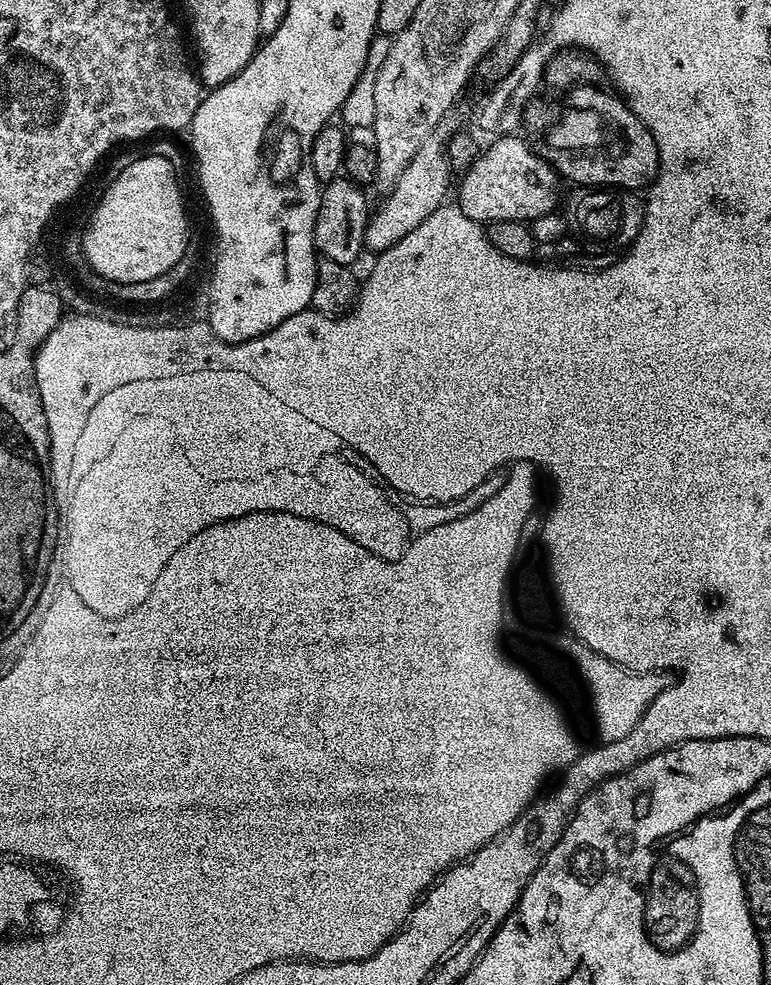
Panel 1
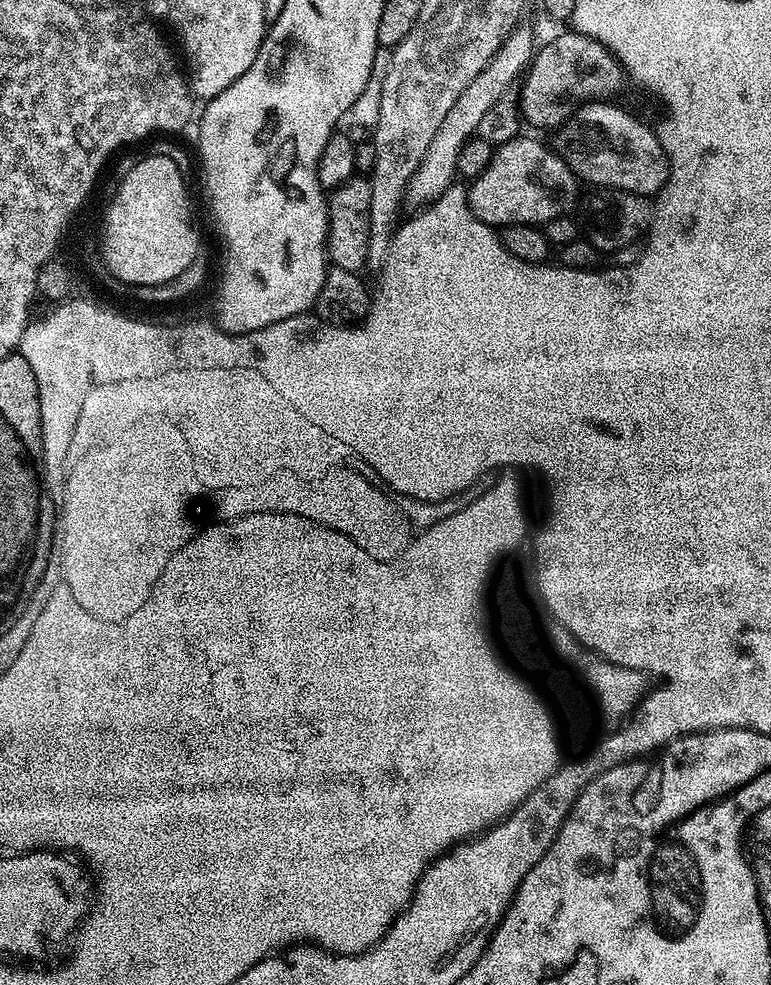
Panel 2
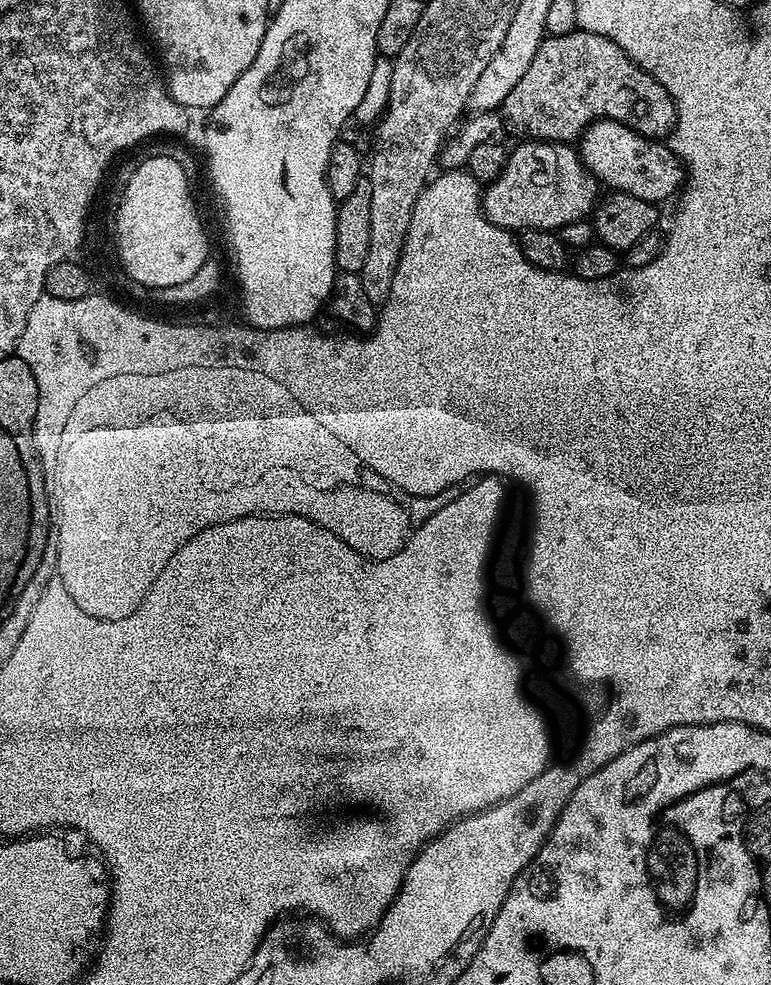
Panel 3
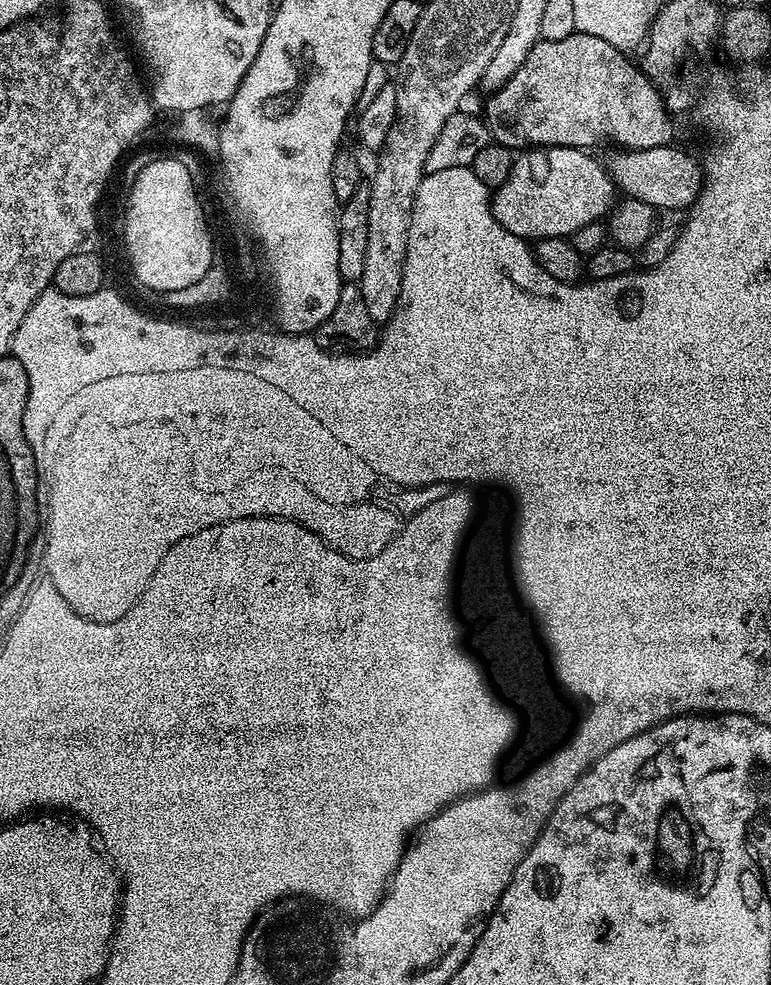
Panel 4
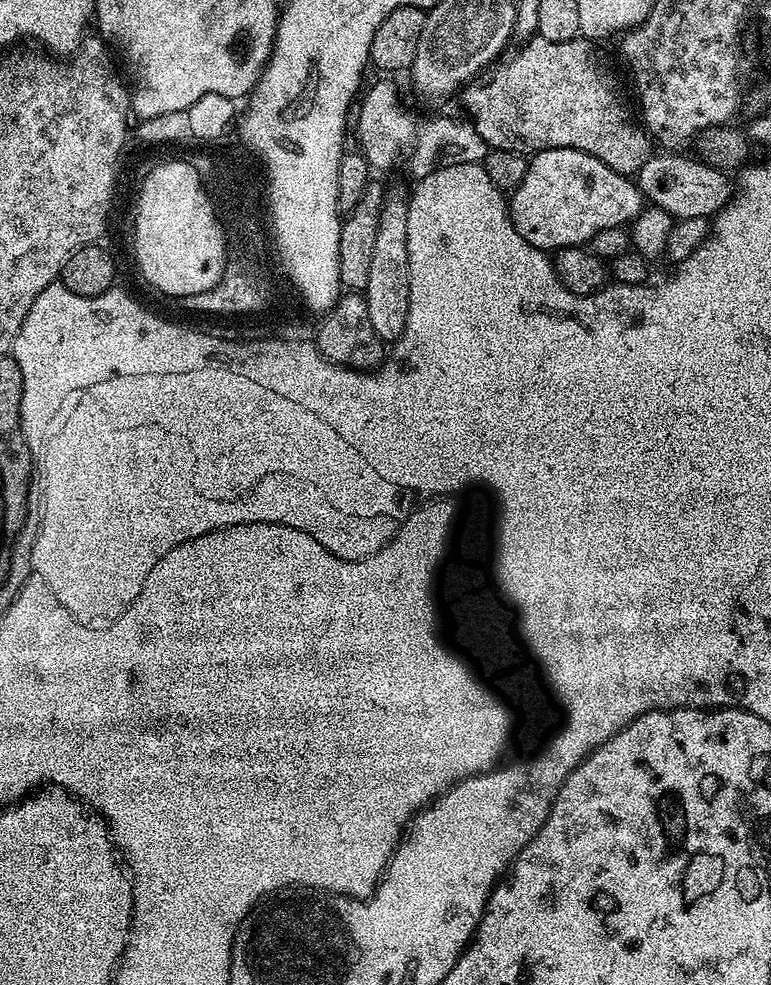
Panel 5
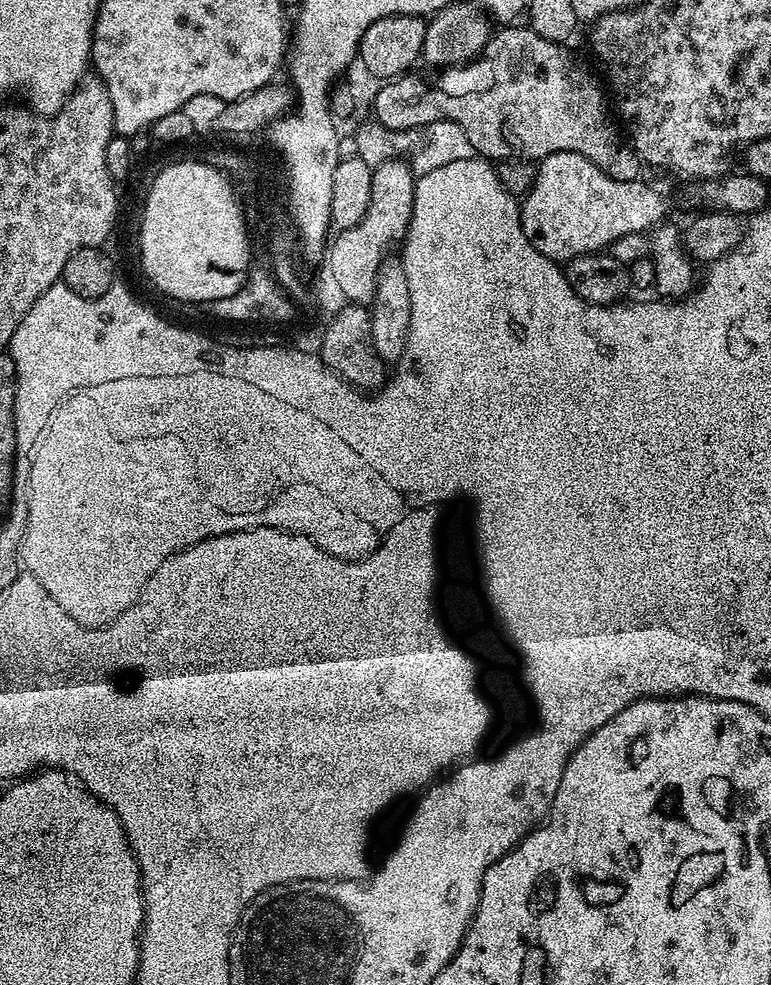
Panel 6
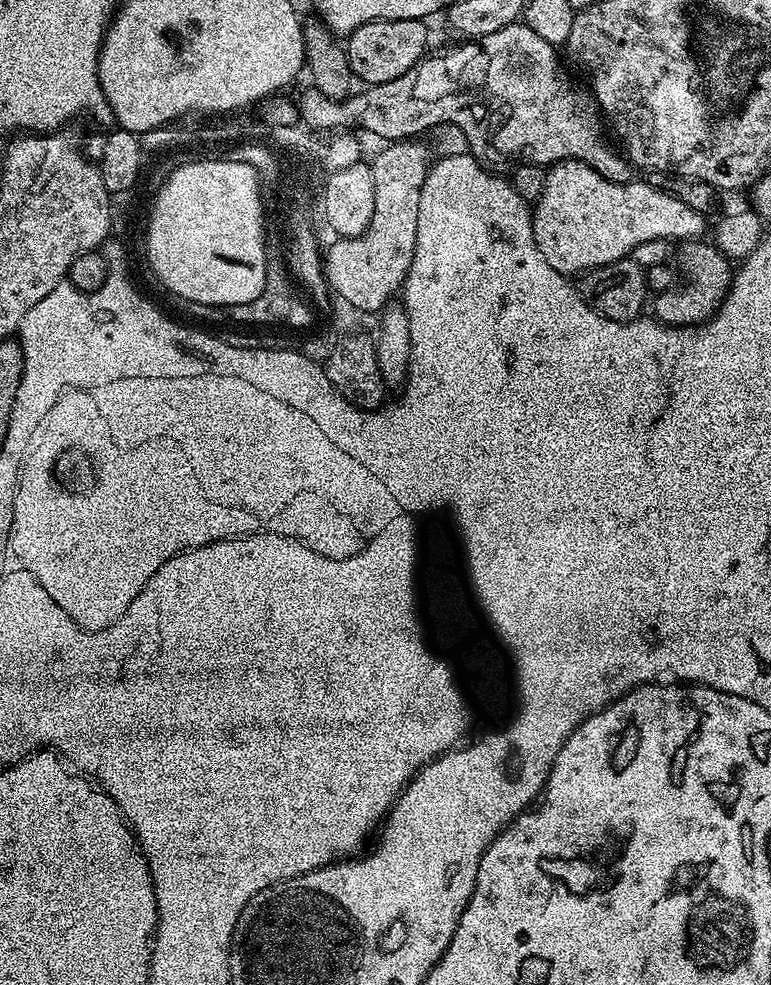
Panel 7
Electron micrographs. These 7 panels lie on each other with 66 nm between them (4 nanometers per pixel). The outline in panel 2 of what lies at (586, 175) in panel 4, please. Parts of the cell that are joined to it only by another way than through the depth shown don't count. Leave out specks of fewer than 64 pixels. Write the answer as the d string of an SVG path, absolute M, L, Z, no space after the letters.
M525 134L506 141L493 151L490 166L467 185L468 204L484 224L535 224L543 226L554 218L569 215L581 185L559 151Z

